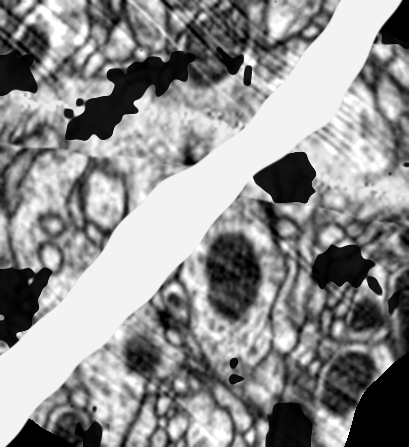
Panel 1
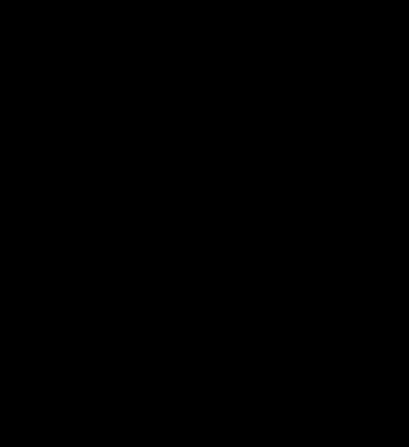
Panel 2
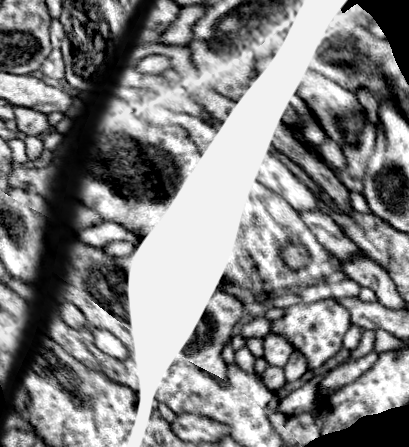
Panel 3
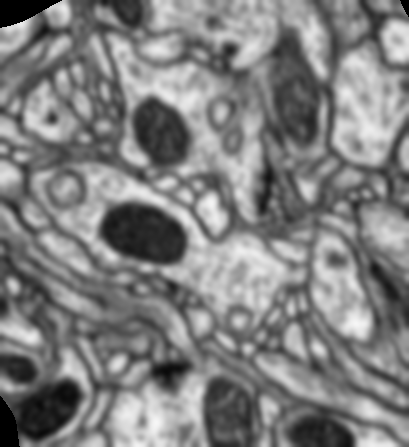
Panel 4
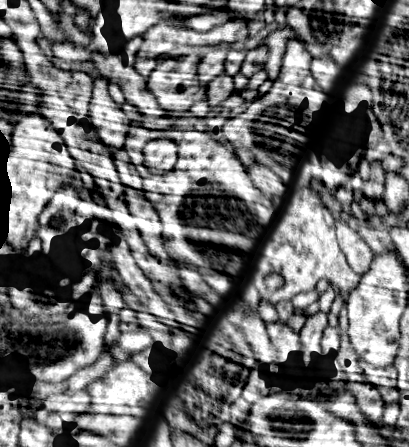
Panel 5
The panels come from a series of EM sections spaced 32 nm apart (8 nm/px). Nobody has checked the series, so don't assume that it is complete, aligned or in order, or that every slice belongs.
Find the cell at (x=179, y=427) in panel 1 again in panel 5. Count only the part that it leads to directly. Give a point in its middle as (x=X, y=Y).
(x=220, y=88)

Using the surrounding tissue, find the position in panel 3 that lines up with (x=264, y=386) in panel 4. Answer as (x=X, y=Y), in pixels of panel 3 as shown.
(x=59, y=82)

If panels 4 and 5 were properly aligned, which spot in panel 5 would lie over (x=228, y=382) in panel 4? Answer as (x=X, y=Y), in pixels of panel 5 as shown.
(x=230, y=334)

